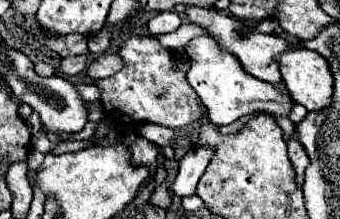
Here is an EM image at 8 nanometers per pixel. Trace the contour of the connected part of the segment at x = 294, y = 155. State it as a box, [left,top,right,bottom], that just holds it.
[288,138,310,186]

